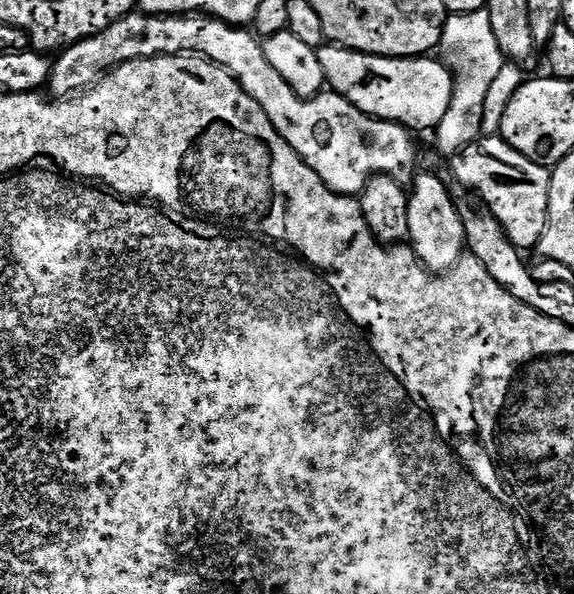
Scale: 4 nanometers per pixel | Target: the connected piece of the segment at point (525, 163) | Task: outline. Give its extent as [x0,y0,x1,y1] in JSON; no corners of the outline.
[451,136,550,251]

